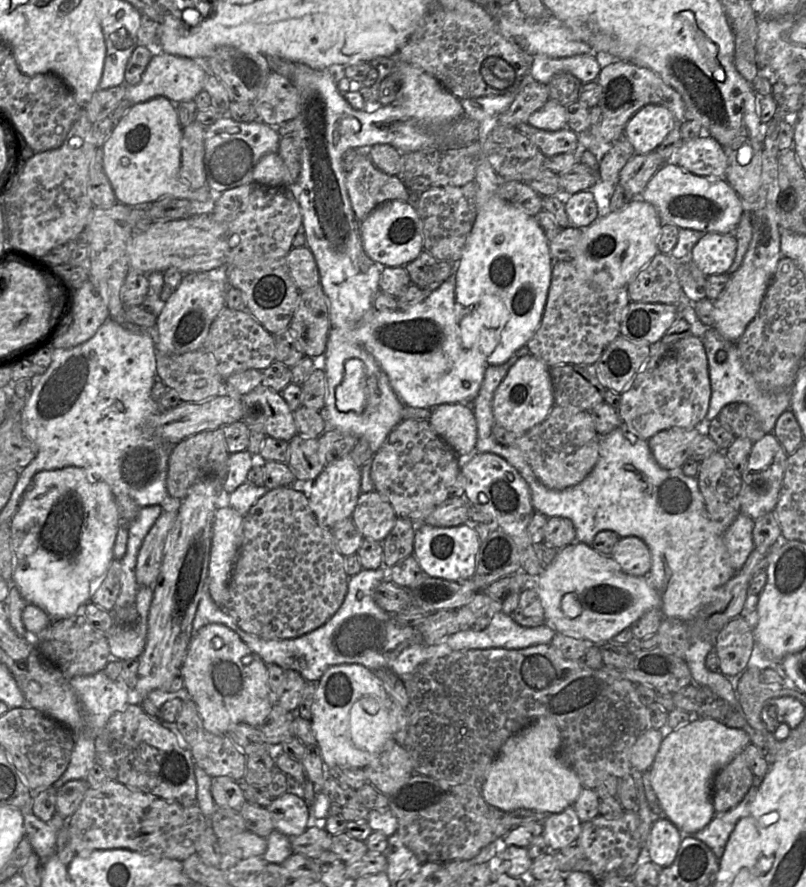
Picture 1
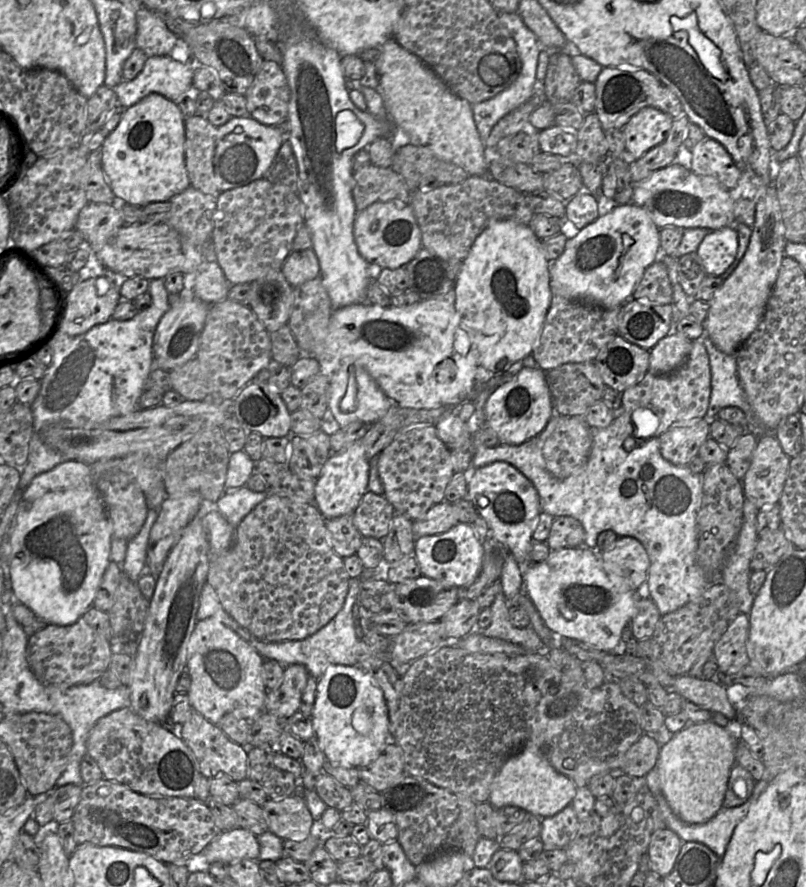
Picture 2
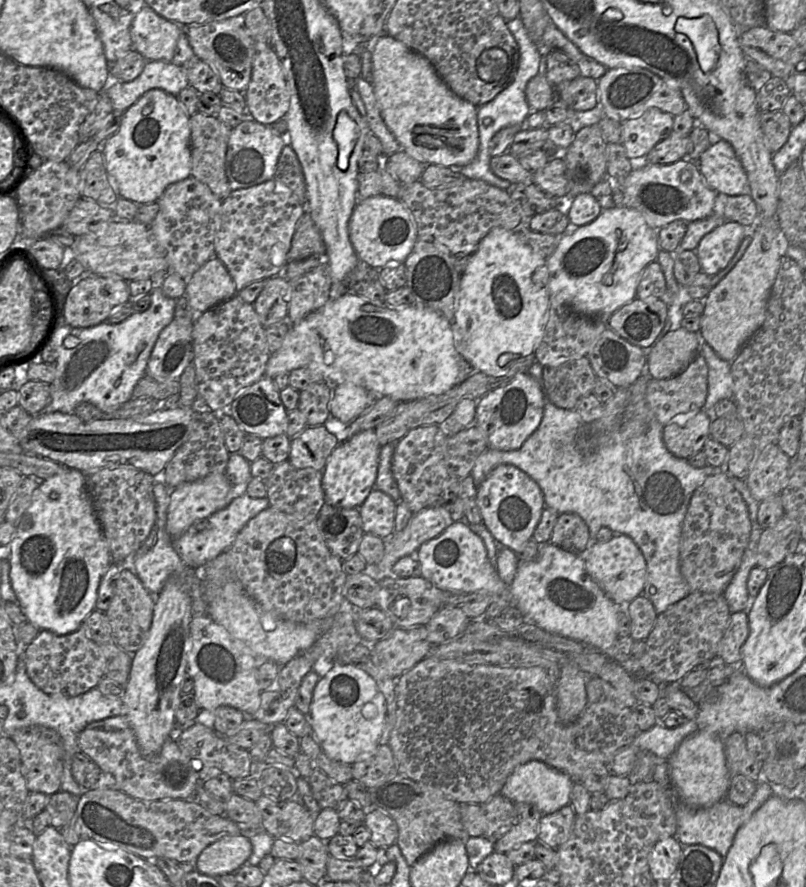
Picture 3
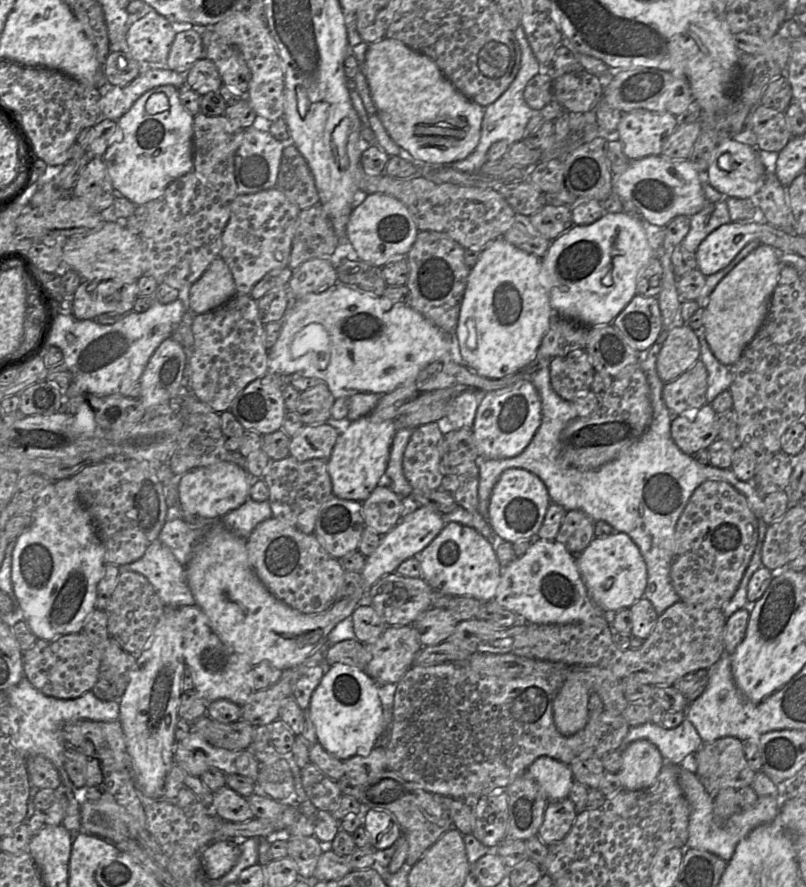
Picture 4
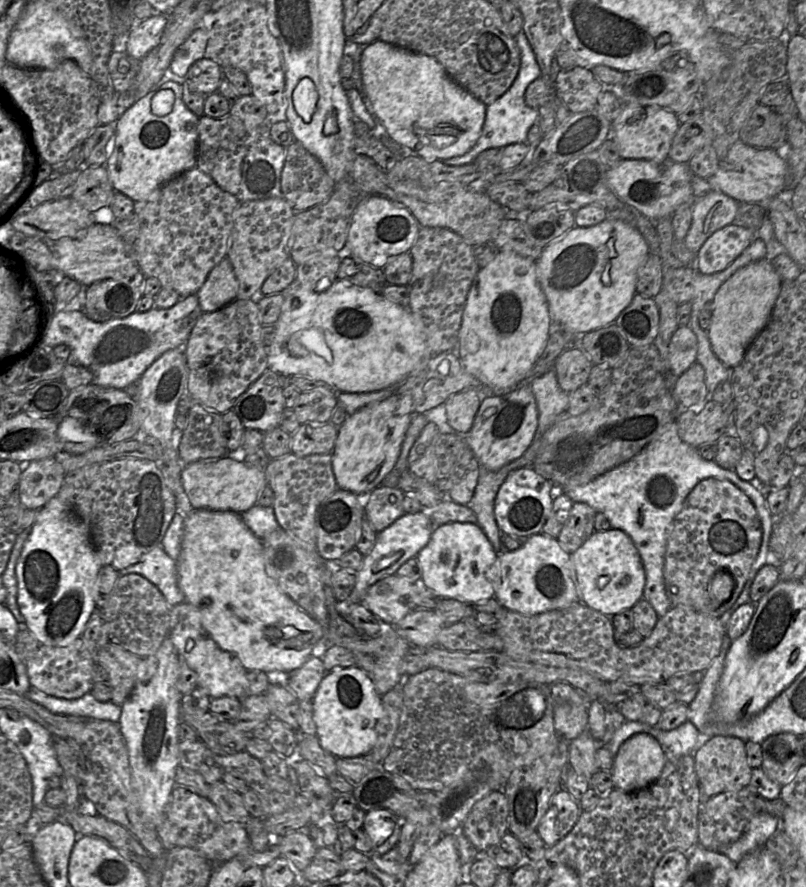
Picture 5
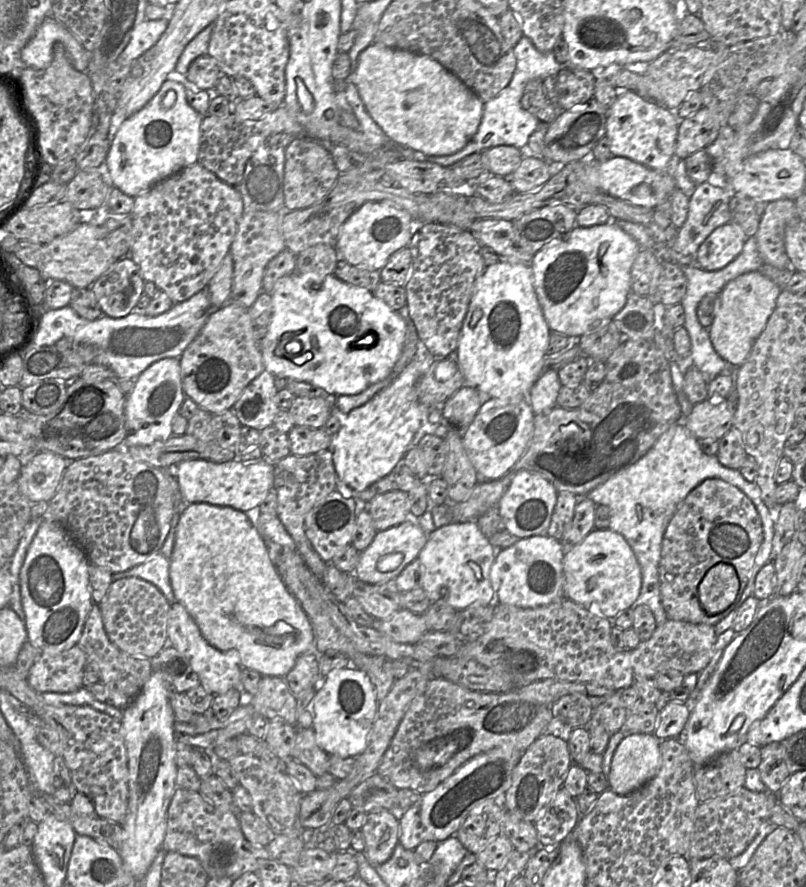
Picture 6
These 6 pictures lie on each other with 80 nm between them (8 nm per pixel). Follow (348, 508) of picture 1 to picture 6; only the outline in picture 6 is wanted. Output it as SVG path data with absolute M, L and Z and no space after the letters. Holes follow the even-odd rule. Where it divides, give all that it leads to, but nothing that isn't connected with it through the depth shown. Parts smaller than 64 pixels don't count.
M418 338L417 350L406 368L386 388L376 393L364 405L350 411L341 418L341 427L333 436L331 452L338 479L356 491L365 490L374 482L388 475L399 464L408 451L408 445L425 420L430 408L423 405L417 396L417 382L435 360L425 344Z

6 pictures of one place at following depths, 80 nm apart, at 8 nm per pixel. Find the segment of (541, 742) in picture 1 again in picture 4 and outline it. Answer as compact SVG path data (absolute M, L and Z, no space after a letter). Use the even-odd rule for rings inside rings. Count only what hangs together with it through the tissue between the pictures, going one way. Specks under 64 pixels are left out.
M548 756L537 758L527 769L548 802L560 801L569 796L574 781L569 765Z

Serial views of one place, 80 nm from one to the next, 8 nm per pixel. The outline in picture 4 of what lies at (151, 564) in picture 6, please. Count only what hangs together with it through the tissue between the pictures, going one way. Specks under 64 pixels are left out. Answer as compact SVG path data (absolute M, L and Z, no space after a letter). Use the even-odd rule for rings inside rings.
M158 538L138 560L119 566L119 572L132 571L143 575L154 587L163 604L170 607L195 605L185 569Z

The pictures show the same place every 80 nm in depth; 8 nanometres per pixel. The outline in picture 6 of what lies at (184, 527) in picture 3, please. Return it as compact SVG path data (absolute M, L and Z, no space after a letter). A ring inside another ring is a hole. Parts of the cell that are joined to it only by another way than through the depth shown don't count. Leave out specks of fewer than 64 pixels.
M264 457L252 461L238 458L228 462L216 463L204 459L181 461L175 467L175 478L186 503L208 503L217 506L229 506L253 514L259 510L274 485L274 463Z

